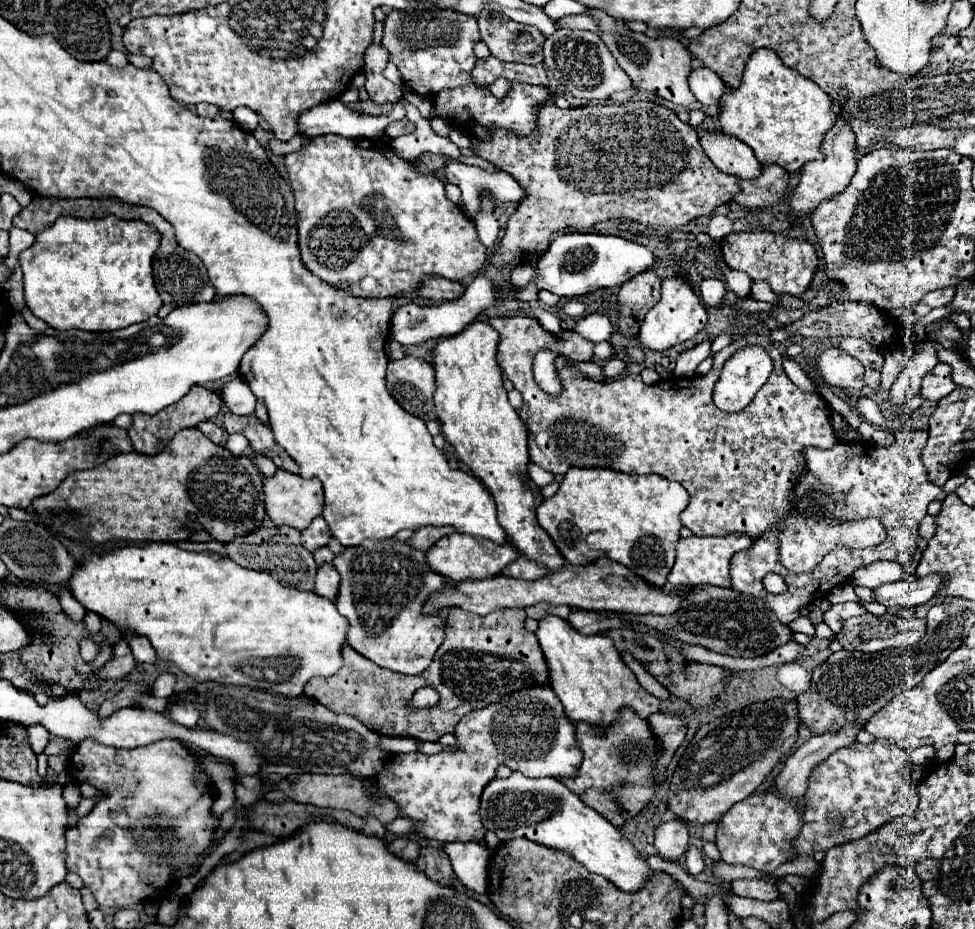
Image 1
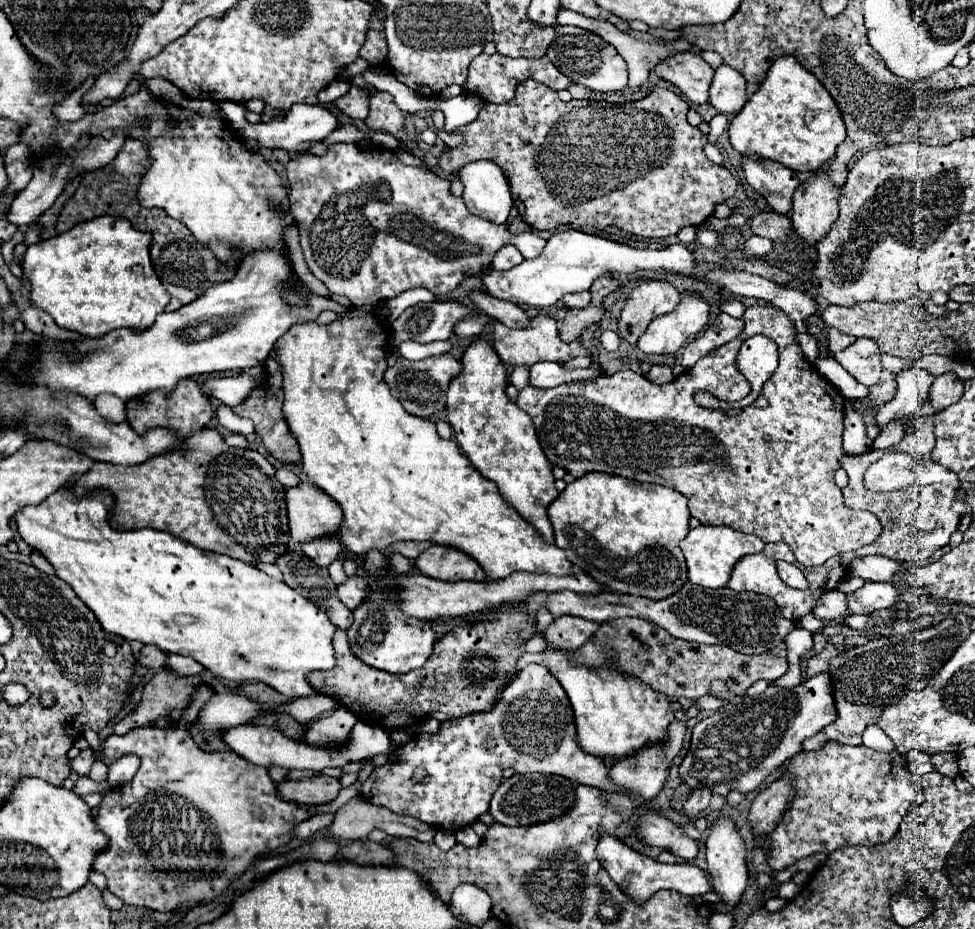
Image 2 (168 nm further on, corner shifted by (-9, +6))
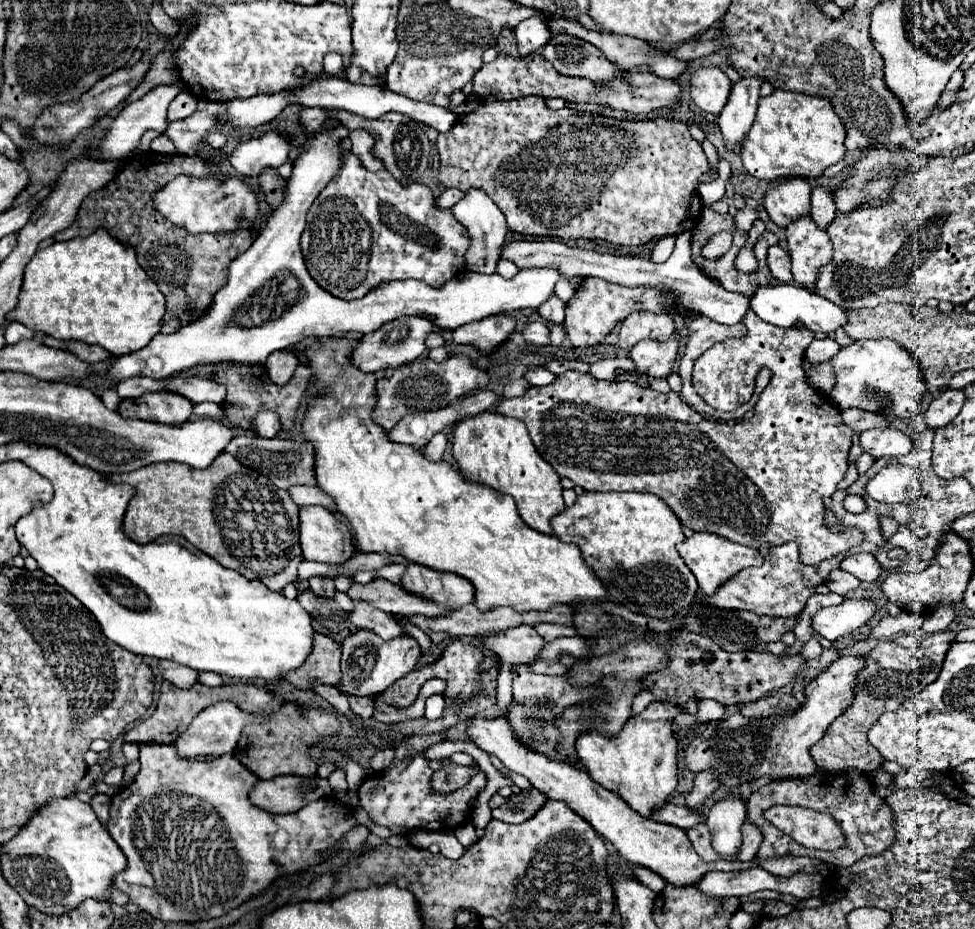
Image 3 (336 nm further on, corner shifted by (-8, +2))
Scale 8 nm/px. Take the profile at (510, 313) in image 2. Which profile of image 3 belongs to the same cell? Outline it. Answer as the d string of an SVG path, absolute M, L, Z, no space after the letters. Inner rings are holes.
M529 321L529 323L525 323L521 335L523 335L523 339L529 341L529 343L549 345L549 329L547 329L547 325L541 323L541 321Z

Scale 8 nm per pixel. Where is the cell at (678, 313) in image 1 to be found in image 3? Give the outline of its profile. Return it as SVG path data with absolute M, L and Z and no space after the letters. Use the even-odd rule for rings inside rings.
M679 333L671 335L667 341L639 341L631 349L631 359L637 365L637 371L647 373L651 377L667 377L673 371L679 347Z

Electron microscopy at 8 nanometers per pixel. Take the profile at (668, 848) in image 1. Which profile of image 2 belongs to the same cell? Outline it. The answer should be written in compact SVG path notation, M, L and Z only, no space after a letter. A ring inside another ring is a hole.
M696 789L690 793L690 797L684 803L684 815L688 815L690 819L694 819L700 811L704 811L710 803L712 791L710 789Z

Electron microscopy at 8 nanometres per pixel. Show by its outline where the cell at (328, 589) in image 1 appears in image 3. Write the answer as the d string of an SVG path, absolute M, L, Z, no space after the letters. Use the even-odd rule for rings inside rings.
M353 601L353 611L349 613L349 619L355 627L365 627L369 631L375 631L383 639L393 639L399 635L405 635L405 631L393 621L391 615L371 607L367 601Z

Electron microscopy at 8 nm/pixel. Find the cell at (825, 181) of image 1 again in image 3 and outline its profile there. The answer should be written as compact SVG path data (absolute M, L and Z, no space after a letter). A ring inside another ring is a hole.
M805 215L787 227L787 245L793 263L793 279L813 291L819 267L829 263L833 257L829 235L819 229L811 215Z

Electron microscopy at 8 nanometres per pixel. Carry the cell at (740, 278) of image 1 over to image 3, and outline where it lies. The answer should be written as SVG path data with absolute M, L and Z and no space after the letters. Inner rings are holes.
M773 245L767 253L767 261L771 265L771 275L783 283L793 281L791 275L791 261L789 261L789 253L785 253L779 245Z

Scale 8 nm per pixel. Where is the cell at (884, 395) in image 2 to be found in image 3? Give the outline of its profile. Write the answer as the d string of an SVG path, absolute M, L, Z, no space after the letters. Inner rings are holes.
M843 409L841 411L843 423L849 425L855 433L861 433L865 429L873 429L873 427L887 427L889 425L889 417L875 413L875 411L859 411L859 409Z

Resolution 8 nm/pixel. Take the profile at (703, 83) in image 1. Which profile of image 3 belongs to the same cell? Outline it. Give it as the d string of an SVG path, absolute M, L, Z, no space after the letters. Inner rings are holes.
M759 77L735 81L723 111L717 115L717 123L721 127L725 145L731 151L739 149L745 133L749 131L749 127L755 121L761 83L763 83L763 79L759 79Z

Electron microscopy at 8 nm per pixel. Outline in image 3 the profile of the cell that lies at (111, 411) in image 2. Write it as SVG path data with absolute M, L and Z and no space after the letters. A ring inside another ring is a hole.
M107 389L107 391L101 395L101 401L103 401L103 405L105 405L107 409L117 411L117 407L119 407L119 403L121 403L121 397L117 395L115 389Z

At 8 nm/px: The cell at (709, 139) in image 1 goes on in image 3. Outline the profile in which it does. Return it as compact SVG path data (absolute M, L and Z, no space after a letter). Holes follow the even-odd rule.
M779 179L763 195L763 205L775 225L787 227L801 215L807 215L811 205L811 183L807 179Z

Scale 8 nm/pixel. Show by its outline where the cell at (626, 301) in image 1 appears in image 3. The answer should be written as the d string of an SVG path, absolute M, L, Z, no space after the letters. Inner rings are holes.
M635 311L623 323L619 331L619 347L629 351L641 339L667 339L675 331L675 321L671 313L649 313Z

